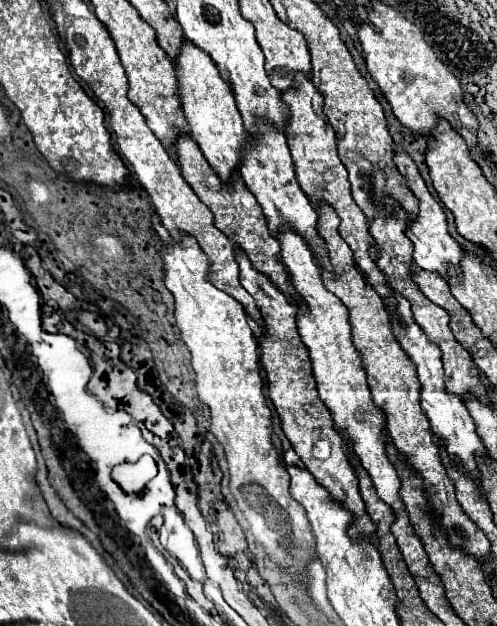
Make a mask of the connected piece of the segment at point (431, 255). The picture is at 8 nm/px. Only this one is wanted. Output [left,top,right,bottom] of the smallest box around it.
[394,149,462,281]

